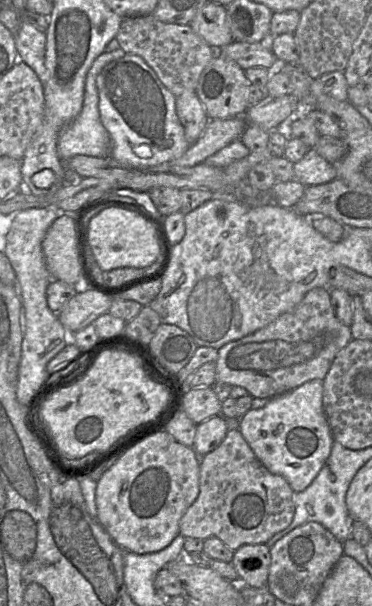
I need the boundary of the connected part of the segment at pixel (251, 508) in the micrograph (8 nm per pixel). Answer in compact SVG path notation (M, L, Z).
M229 428L222 442L200 464L199 494L179 523L179 535L206 540L215 537L235 551L243 545L266 544L294 517L294 491L255 456L238 428Z

